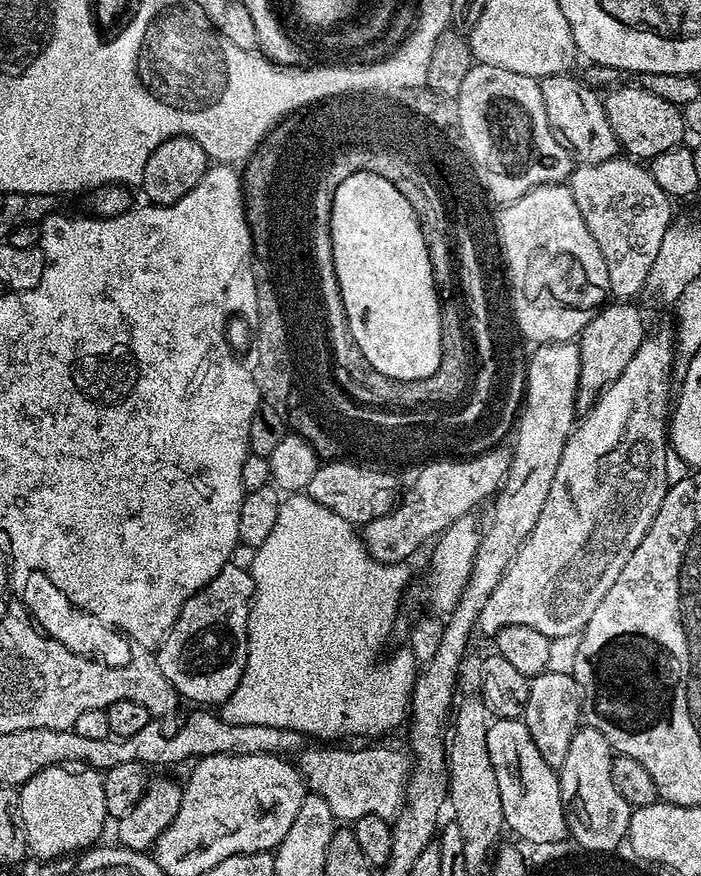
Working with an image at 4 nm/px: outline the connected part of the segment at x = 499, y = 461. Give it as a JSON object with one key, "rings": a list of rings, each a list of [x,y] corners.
{"rings":[[[495,446],[467,458],[433,459],[433,464],[426,465],[417,474],[416,481],[408,488],[408,493],[399,497],[392,511],[363,525],[364,547],[371,556],[385,564],[407,561],[407,556],[414,555],[424,543],[427,545],[435,541],[455,520],[469,515],[475,504],[495,497],[504,482],[505,474],[508,473],[509,459],[509,449],[504,446]]]}

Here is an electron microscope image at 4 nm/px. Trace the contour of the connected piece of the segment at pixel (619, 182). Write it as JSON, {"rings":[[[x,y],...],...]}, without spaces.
{"rings":[[[617,158],[601,164],[582,164],[573,167],[570,187],[574,194],[574,202],[586,222],[590,234],[594,234],[594,242],[598,242],[598,250],[602,250],[611,295],[616,298],[639,297],[644,291],[646,274],[650,274],[650,266],[654,266],[658,246],[662,246],[662,234],[666,234],[668,225],[673,223],[673,201],[664,193],[662,186],[658,186],[658,182],[654,182],[647,167],[632,158]]]}

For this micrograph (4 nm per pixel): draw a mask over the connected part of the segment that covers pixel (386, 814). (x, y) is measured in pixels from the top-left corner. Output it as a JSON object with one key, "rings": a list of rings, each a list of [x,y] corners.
{"rings":[[[344,746],[305,747],[298,756],[300,775],[309,793],[321,796],[330,806],[333,817],[340,822],[351,822],[362,818],[362,814],[378,814],[378,818],[391,821],[400,811],[408,786],[410,760],[396,748],[340,748]]]}

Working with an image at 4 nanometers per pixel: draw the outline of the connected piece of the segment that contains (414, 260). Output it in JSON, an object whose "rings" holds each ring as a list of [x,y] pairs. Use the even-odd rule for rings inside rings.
{"rings":[[[374,170],[355,172],[336,185],[332,202],[332,261],[340,287],[348,333],[360,340],[366,362],[378,374],[395,380],[430,378],[442,358],[441,298],[436,292],[432,263],[422,242],[418,218],[406,198]]]}

